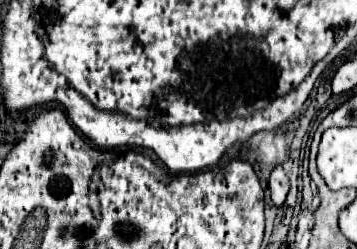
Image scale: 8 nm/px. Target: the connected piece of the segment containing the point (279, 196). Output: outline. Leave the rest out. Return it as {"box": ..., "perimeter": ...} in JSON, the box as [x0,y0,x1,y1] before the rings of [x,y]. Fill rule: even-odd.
{"box":[269,166,289,206],"perimeter":[[[283,166],[275,168],[271,172],[271,178],[269,178],[269,192],[271,192],[271,202],[275,206],[283,206],[285,202],[285,196],[289,192],[289,178],[287,174],[283,172]]]}

